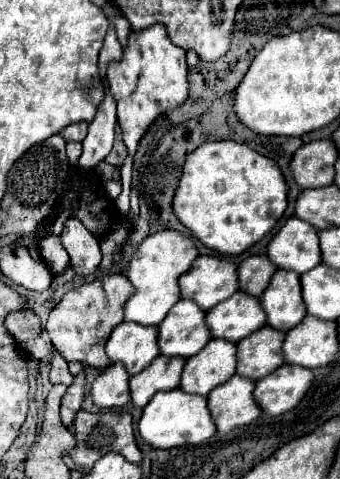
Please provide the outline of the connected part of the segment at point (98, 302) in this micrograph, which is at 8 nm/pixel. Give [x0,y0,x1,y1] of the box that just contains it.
[45,274,135,370]

